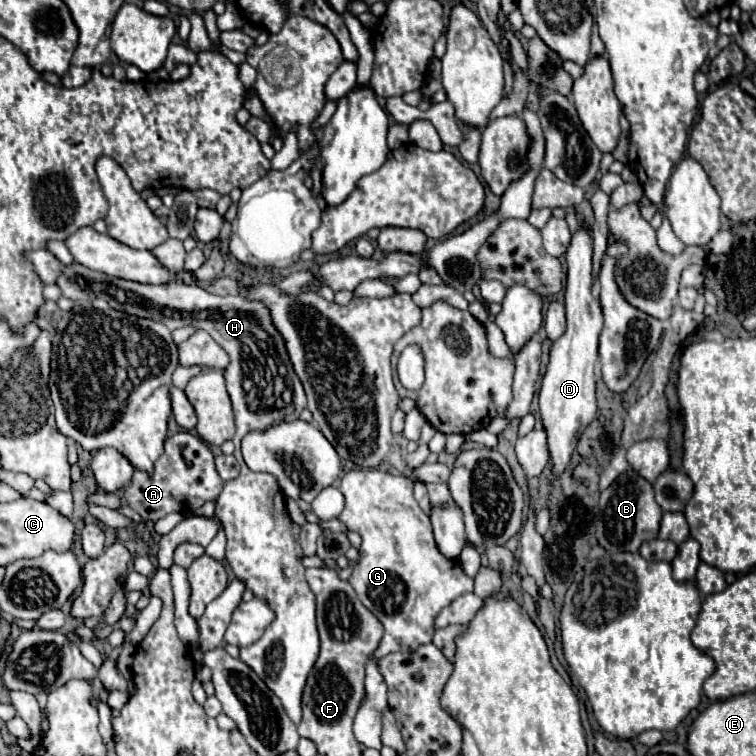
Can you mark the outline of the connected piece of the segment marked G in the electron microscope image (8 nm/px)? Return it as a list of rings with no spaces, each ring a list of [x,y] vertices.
[[[351,470],[339,480],[339,490],[345,496],[345,510],[339,520],[363,538],[359,560],[349,578],[363,606],[367,606],[383,624],[385,636],[367,664],[365,692],[367,698],[359,708],[353,732],[359,744],[381,750],[383,712],[387,710],[387,684],[377,670],[383,654],[417,650],[433,638],[433,622],[437,614],[449,606],[459,594],[473,590],[469,578],[457,560],[447,560],[435,546],[431,520],[423,514],[413,498],[413,480],[407,476],[389,474],[383,470]]]

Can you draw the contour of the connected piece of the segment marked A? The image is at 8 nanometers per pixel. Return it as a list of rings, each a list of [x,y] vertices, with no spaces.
[[[179,432],[165,442],[165,452],[155,462],[153,474],[143,474],[141,470],[135,470],[131,484],[123,490],[123,500],[137,510],[143,520],[159,520],[171,512],[181,514],[193,514],[197,508],[201,508],[209,500],[217,500],[223,490],[223,480],[219,478],[215,470],[215,458],[205,446],[205,442],[189,432]]]

